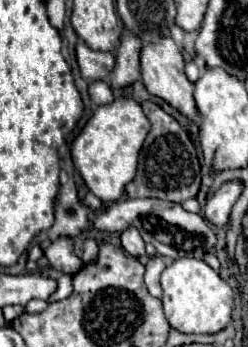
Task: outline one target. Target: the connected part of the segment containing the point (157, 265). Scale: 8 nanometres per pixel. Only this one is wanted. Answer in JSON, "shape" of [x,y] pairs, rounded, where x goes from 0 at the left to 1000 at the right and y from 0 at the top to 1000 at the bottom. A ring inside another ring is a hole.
{"shape":[[[609,738],[593,767],[585,767],[585,824],[601,836],[609,853],[649,859],[649,818],[641,818],[641,795],[665,778],[665,749],[649,738]]]}

